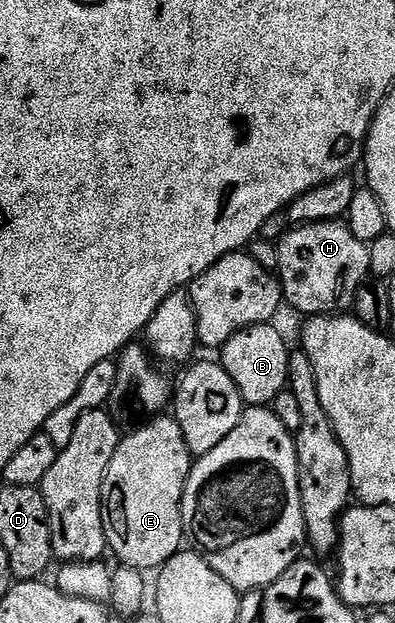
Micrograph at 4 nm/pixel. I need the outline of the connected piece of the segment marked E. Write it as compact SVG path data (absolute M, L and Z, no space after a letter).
M160 414L146 422L140 423L138 427L120 439L117 450L113 454L113 462L109 462L109 470L105 474L105 482L103 483L103 489L101 490L101 506L103 507L103 529L105 530L105 538L107 539L107 547L115 556L119 559L120 565L128 568L137 568L140 570L158 570L167 563L169 558L173 558L185 544L185 537L183 535L183 491L187 485L187 479L191 473L191 466L193 463L193 457L189 446L185 442L183 435L181 434L181 428L177 426L177 422L170 415Z

